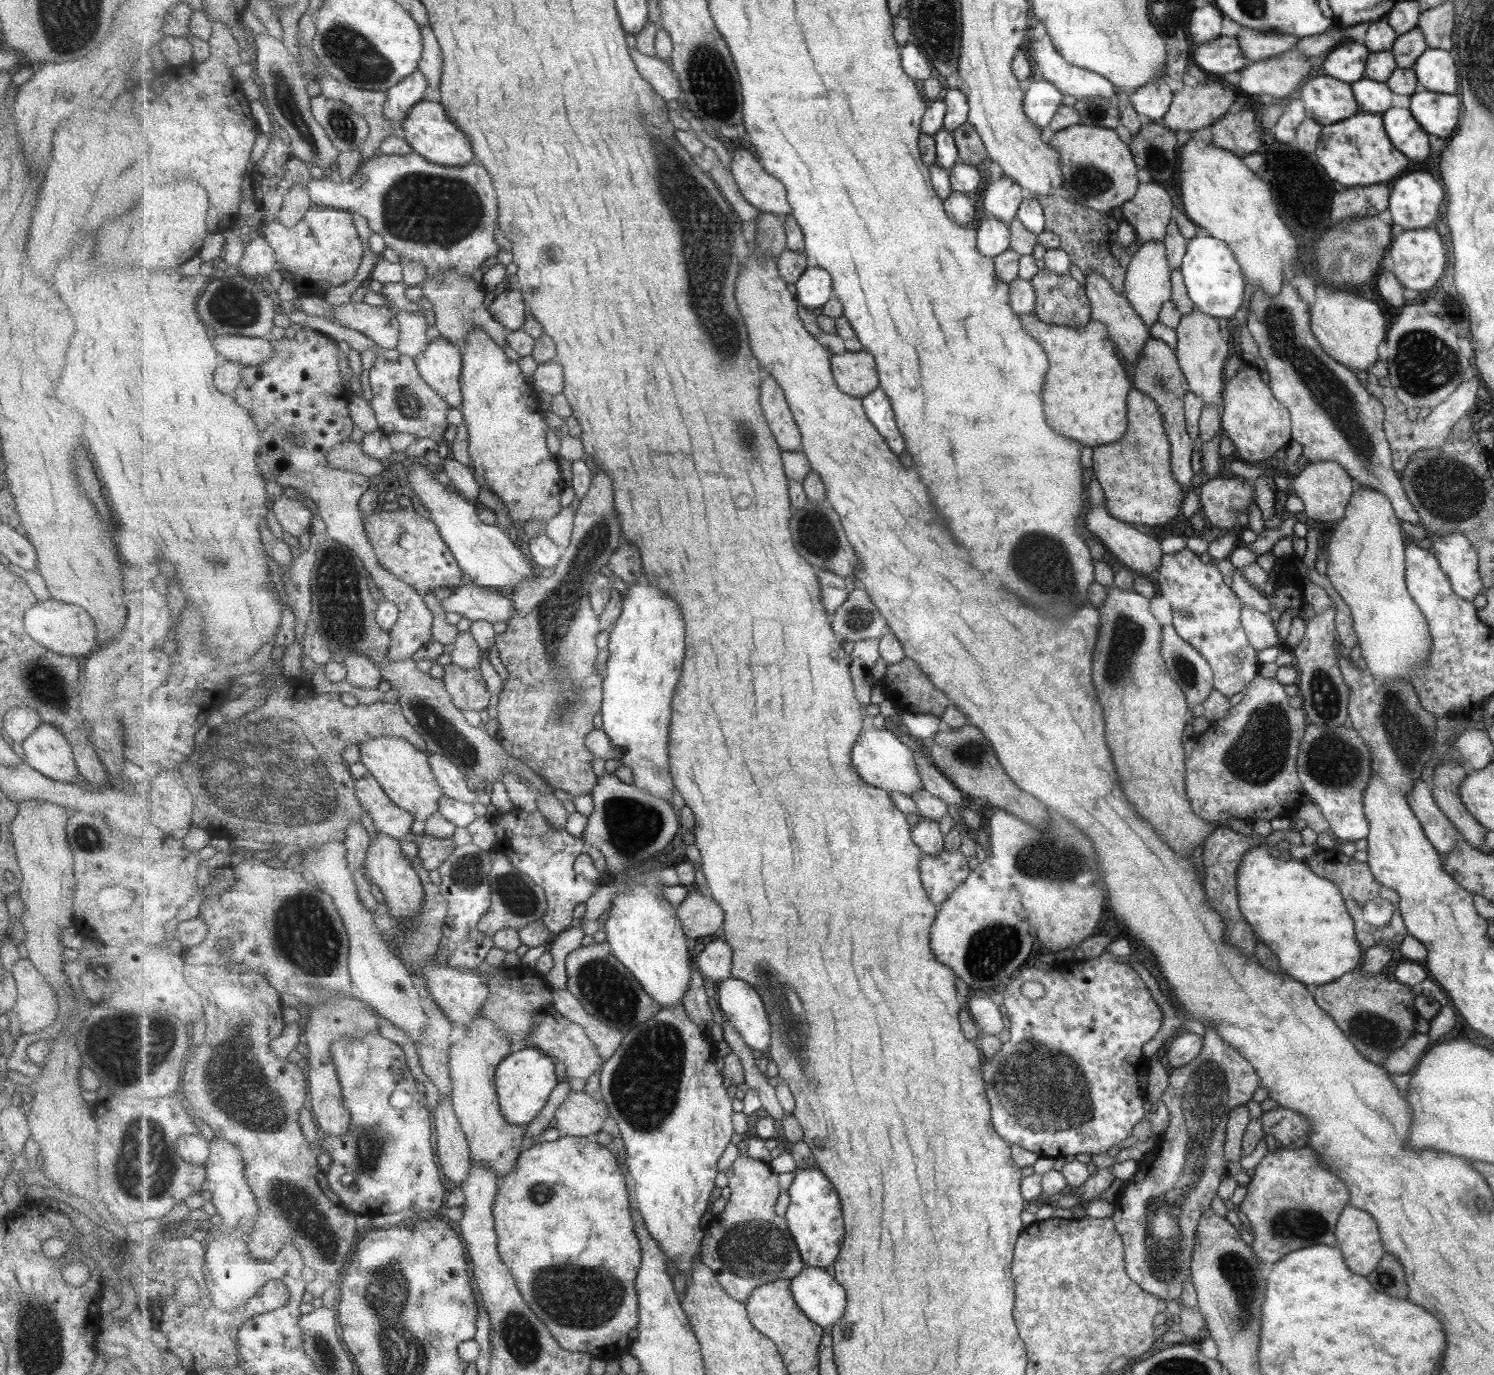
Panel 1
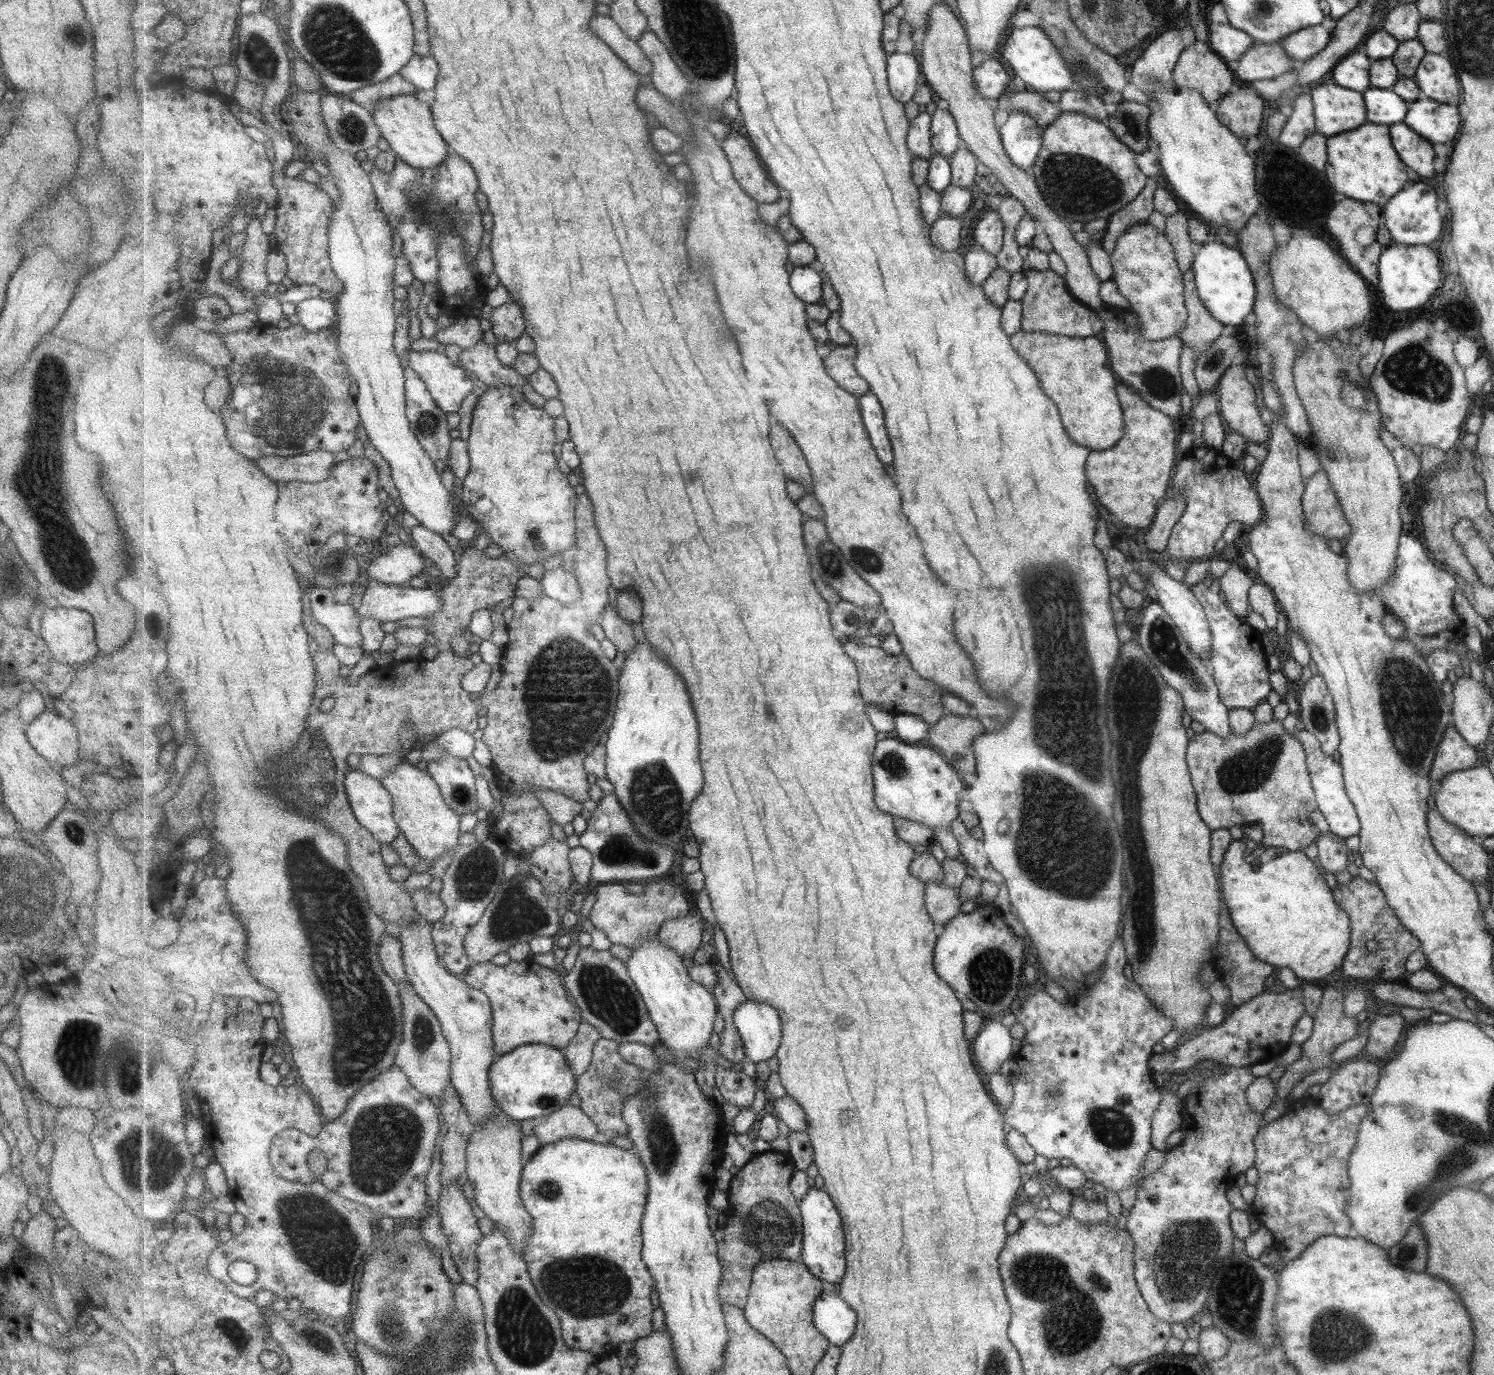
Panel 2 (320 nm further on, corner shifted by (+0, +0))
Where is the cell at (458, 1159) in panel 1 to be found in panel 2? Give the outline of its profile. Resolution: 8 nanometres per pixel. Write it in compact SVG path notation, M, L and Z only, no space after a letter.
M456 1182L442 1187L442 1192L438 1200L438 1210L441 1215L441 1226L448 1238L448 1250L452 1261L462 1277L462 1280L473 1286L476 1286L480 1277L480 1260L478 1250L480 1242L484 1239L479 1228L479 1220L472 1209L470 1200L465 1198L465 1190L459 1191Z

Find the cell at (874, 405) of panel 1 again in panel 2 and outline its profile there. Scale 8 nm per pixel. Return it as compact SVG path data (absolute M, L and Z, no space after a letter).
M874 393L865 394L860 398L860 406L867 433L869 433L871 442L875 444L875 450L879 452L879 458L883 460L883 464L891 464L893 446L891 446L889 434L885 428L885 414L883 414L884 409L879 398Z

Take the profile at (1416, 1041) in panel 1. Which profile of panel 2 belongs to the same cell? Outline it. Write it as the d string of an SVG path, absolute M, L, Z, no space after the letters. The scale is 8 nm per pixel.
M1396 1012L1392 1014L1375 1013L1369 1017L1367 1026L1367 1040L1365 1050L1369 1054L1369 1061L1385 1058L1392 1048L1395 1048L1403 1025L1407 1025L1404 1018Z

